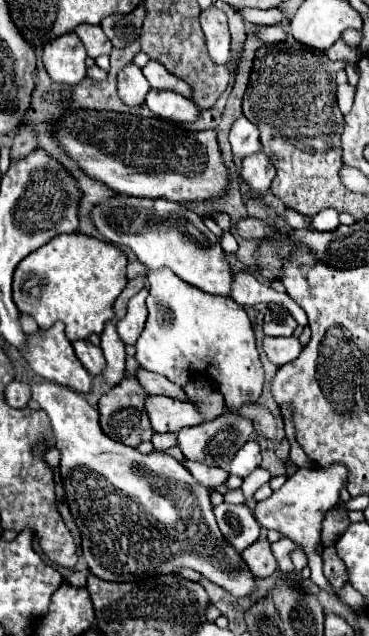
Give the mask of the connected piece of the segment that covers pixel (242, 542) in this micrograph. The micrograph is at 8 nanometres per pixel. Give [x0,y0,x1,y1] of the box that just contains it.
[215,502,259,554]

